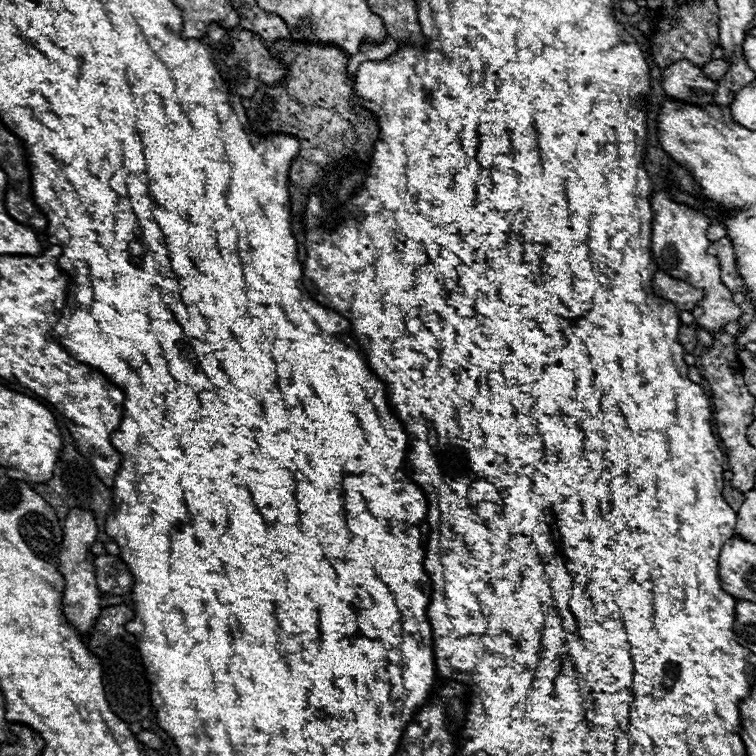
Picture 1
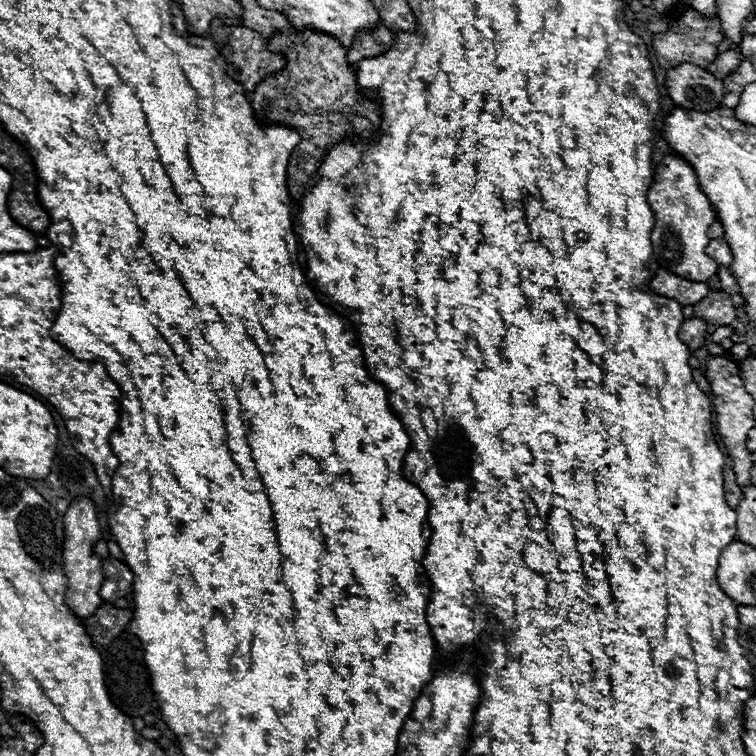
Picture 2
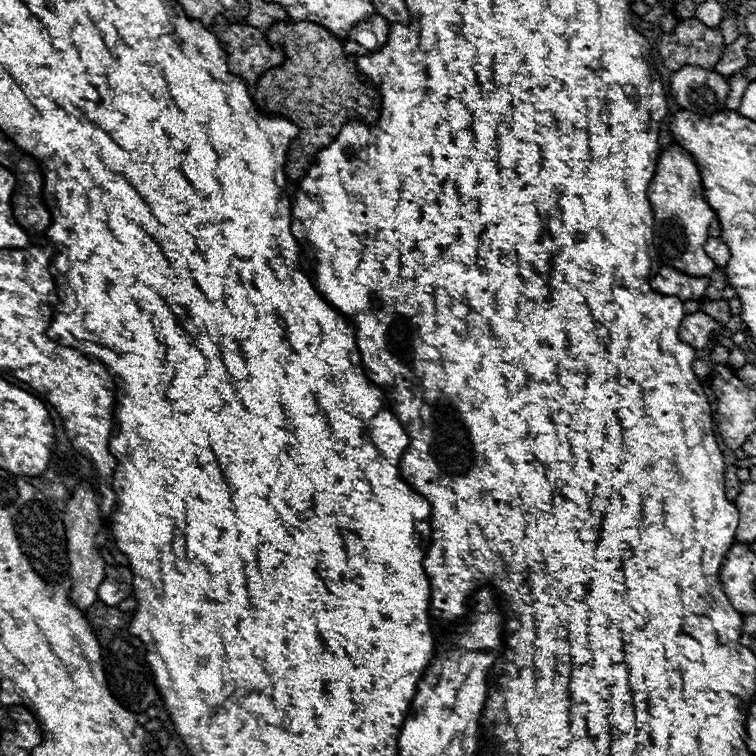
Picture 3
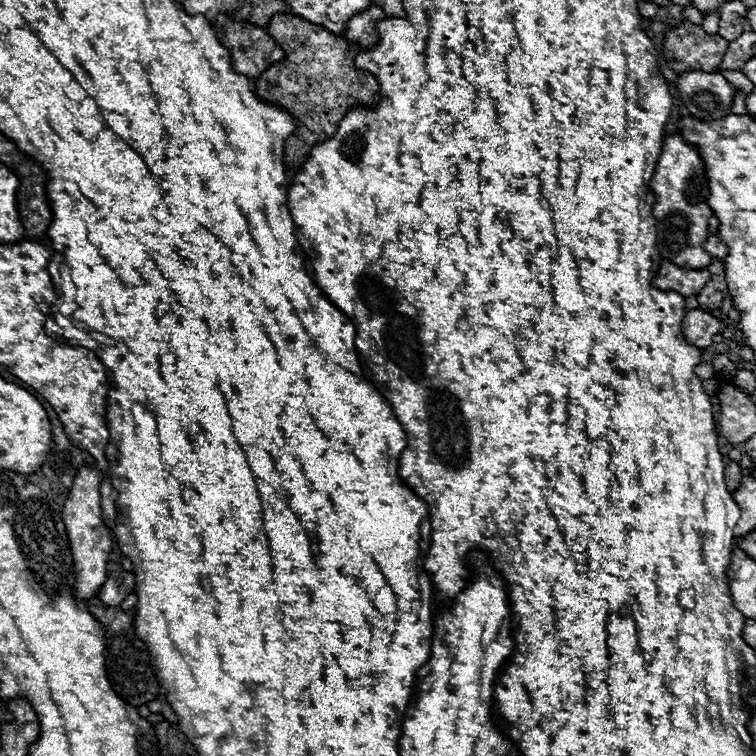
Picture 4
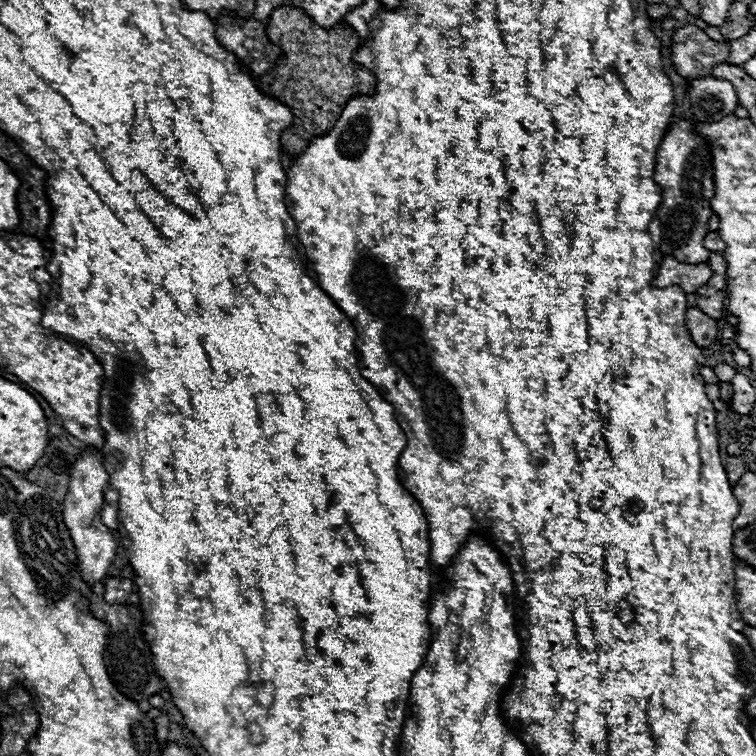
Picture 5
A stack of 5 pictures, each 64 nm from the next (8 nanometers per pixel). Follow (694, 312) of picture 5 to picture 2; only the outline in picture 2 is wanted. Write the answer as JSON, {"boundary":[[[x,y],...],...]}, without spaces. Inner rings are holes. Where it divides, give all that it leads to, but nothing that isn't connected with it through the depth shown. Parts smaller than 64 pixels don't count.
{"boundary":[[[686,318],[680,326],[680,340],[684,344],[688,344],[690,350],[698,350],[702,348],[704,340],[706,340],[706,334],[708,334],[708,322],[706,320],[700,320],[700,318]]]}

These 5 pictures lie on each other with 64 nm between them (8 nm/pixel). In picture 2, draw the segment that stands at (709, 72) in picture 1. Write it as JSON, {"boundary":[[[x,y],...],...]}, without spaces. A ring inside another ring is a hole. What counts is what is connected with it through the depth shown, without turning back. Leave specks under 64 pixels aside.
{"boundary":[[[730,48],[730,50],[718,54],[718,58],[712,62],[712,68],[706,68],[706,70],[708,70],[710,74],[714,74],[716,78],[724,78],[724,76],[728,76],[732,70],[736,70],[742,60],[744,60],[744,56],[738,52],[738,48]]]}

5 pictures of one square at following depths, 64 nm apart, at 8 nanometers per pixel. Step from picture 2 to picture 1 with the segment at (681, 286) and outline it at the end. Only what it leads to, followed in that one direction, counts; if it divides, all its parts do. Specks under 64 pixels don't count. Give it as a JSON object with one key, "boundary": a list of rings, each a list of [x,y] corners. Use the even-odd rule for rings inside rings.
{"boundary":[[[662,270],[654,274],[652,290],[656,292],[656,296],[672,300],[674,304],[678,304],[680,310],[692,310],[694,304],[704,296],[704,290],[700,290],[684,280],[676,280]]]}

